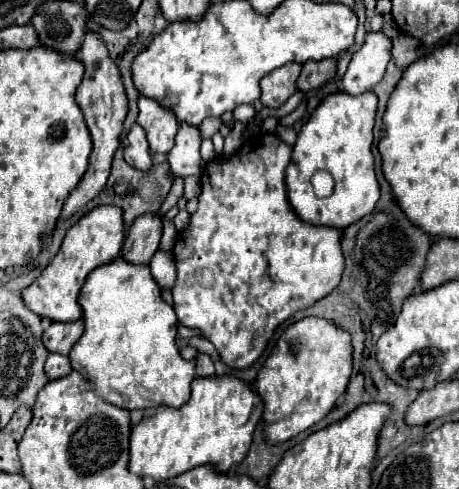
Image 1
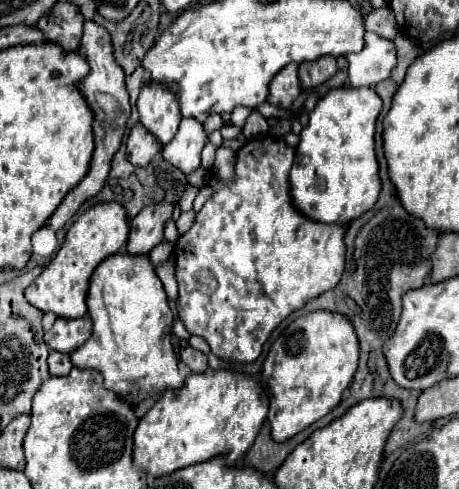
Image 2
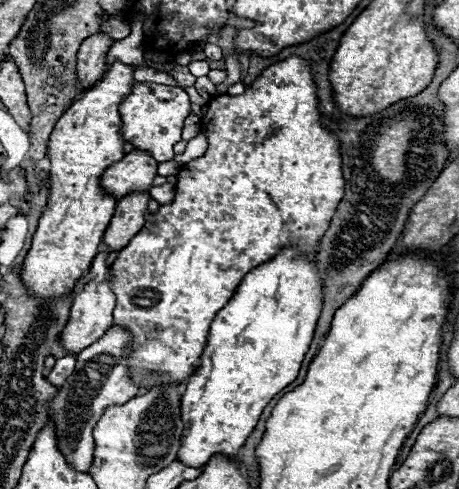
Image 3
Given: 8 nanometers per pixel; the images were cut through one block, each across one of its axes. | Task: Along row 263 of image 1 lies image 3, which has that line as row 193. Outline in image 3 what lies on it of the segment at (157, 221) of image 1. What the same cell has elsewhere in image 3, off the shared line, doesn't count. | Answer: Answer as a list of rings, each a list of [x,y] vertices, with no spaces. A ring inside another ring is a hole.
[[[132,192],[116,204],[112,224],[104,234],[104,242],[108,244],[110,250],[122,250],[128,244],[128,240],[132,240],[136,232],[140,232],[140,228],[144,226],[148,200],[150,200],[148,192],[140,192],[140,194]]]

